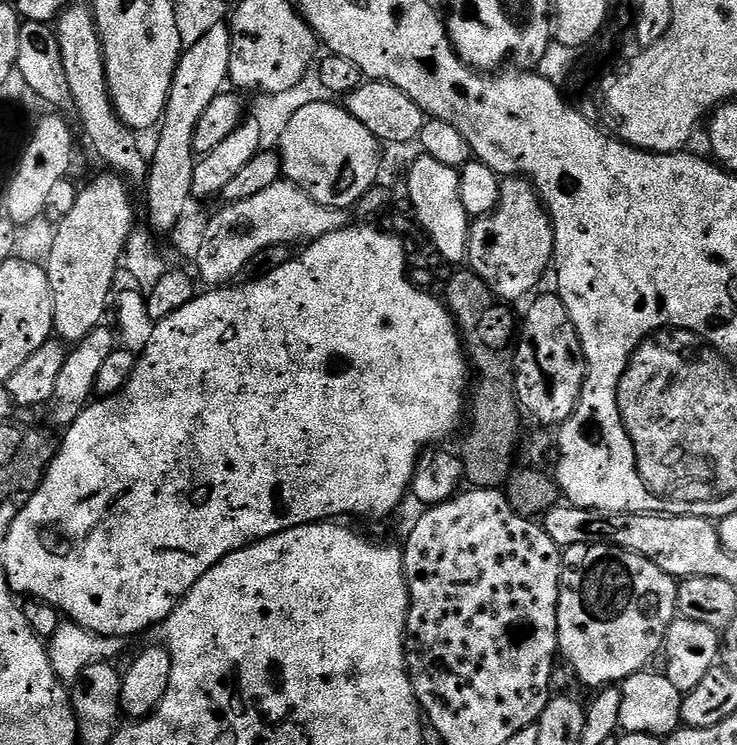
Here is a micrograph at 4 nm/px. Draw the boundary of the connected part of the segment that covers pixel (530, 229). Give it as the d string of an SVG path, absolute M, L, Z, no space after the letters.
M504 178L500 180L500 197L496 203L496 209L492 212L487 212L485 216L475 217L469 223L468 226L468 254L466 257L466 264L471 271L478 274L478 278L488 281L489 286L492 288L492 291L500 297L501 300L505 302L513 302L512 300L520 300L523 298L527 292L535 293L536 287L540 284L540 279L544 276L544 271L549 271L550 265L554 260L554 230L552 229L552 220L548 217L548 209L544 206L544 201L541 200L540 196L536 192L536 187L531 182L531 179L528 178Z

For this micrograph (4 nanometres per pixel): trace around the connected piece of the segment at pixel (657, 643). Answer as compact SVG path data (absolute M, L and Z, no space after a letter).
M579 544L563 549L560 575L558 577L558 589L560 593L555 593L554 598L558 602L558 652L561 657L568 659L568 664L572 667L572 672L591 690L599 690L605 686L615 685L623 682L635 672L645 671L652 659L657 659L658 653L663 649L666 630L672 625L672 621L677 619L676 611L676 586L677 577L666 574L654 562L642 558L638 554L628 552L625 548L615 548L613 544Z

